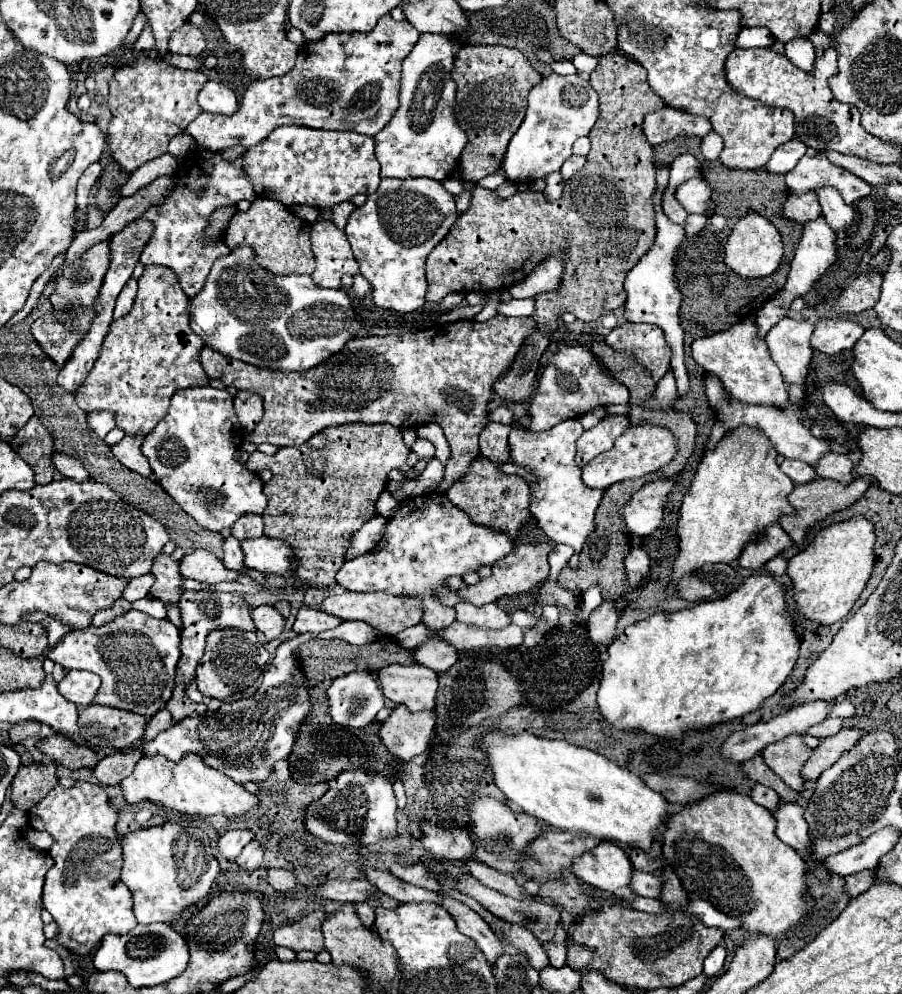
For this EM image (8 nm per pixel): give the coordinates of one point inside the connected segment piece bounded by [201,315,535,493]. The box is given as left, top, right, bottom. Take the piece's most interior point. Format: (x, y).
(445, 373)

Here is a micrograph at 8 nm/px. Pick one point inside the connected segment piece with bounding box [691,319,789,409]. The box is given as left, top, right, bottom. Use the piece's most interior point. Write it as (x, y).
(738, 357)

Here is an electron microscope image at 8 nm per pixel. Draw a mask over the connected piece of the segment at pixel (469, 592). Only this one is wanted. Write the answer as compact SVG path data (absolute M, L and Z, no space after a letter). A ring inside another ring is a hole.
M537 543L537 545L517 545L517 549L509 555L503 557L497 565L493 565L493 575L487 579L481 579L477 585L467 587L461 593L451 591L449 587L441 589L441 601L449 607L453 607L455 603L459 603L461 599L471 601L473 605L481 607L487 603L495 603L497 599L505 597L505 595L519 595L519 593L527 593L529 589L533 589L537 583L545 581L549 575L549 563L547 563L547 553L553 549L553 543Z

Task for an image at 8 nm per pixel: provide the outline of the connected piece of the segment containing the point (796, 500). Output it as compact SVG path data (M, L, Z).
M819 479L819 481L811 481L811 483L805 483L805 485L797 485L795 491L791 493L789 497L789 503L797 509L797 513L793 517L781 517L779 519L779 525L787 531L787 535L795 541L795 543L803 543L807 531L817 523L817 521L823 521L825 517L837 513L837 511L843 511L847 507L851 507L855 501L859 501L865 491L869 489L869 479L855 479L853 483L849 485L843 485L843 483L837 483L833 479Z

